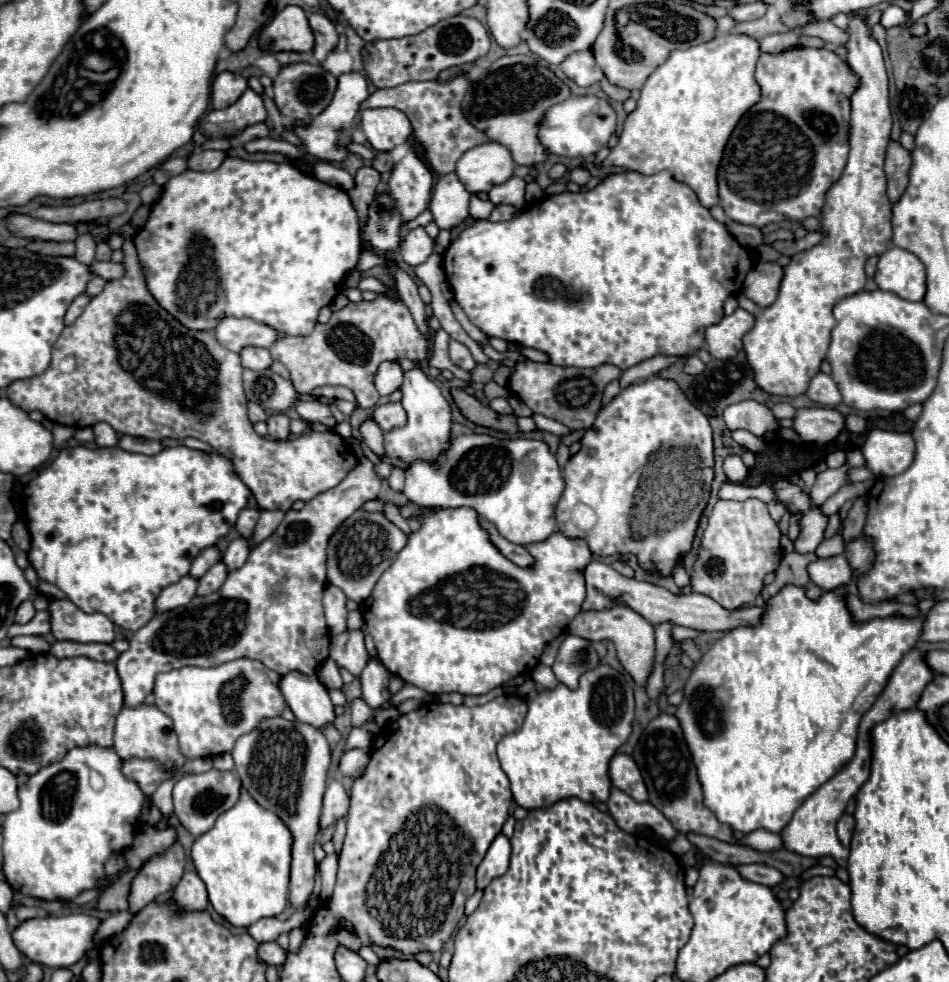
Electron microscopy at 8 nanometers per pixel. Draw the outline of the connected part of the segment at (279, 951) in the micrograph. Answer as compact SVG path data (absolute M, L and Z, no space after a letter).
M277 942L261 944L259 950L257 950L257 954L259 954L259 960L265 962L265 964L269 964L269 966L281 966L285 962L285 958L287 958L285 950Z

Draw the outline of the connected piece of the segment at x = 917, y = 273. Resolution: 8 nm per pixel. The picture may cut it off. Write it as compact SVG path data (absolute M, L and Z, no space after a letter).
M893 246L879 256L875 282L881 290L895 292L905 300L923 300L925 266L915 254Z

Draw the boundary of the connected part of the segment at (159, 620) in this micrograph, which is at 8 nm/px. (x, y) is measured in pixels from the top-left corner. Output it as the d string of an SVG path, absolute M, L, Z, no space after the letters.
M359 464L337 488L315 496L299 512L289 510L279 528L251 550L247 562L239 570L233 570L217 592L209 596L195 596L187 606L155 616L149 624L139 628L129 642L129 650L115 662L123 682L125 706L141 704L153 690L153 680L159 672L169 672L183 666L219 666L229 660L251 658L281 674L315 674L329 656L329 632L321 606L321 596L327 586L327 542L343 520L347 520L365 502L377 498L379 488L381 480L377 478L373 464Z

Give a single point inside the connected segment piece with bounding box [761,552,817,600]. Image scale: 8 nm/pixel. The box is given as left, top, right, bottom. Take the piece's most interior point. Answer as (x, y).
(793, 570)

